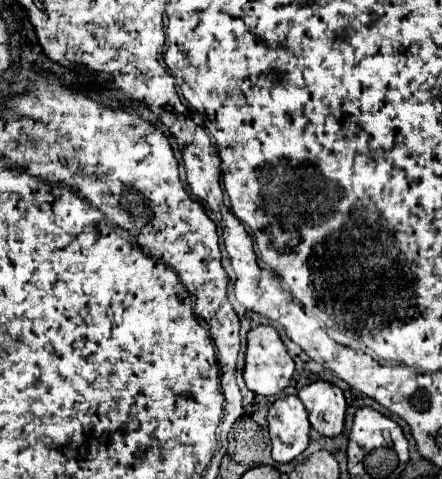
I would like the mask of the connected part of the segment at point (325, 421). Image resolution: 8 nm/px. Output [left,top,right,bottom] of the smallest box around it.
[300,381,346,437]

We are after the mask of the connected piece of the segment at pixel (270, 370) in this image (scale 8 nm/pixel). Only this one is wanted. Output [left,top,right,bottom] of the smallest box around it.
[244,325,294,397]

